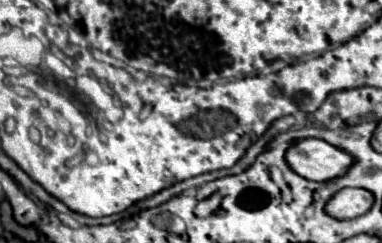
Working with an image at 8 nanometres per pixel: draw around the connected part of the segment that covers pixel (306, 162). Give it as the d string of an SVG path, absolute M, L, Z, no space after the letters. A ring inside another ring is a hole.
M316 138L296 142L286 152L286 160L294 172L316 182L328 182L340 178L354 164L352 154Z

